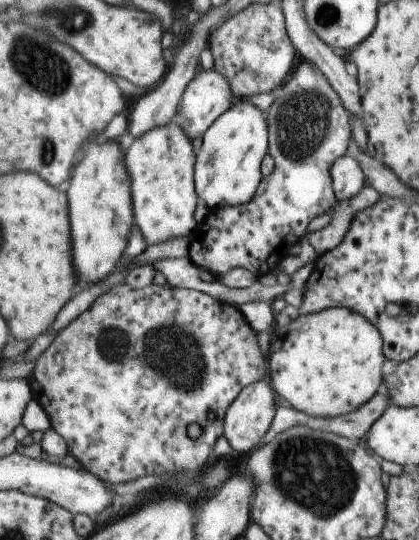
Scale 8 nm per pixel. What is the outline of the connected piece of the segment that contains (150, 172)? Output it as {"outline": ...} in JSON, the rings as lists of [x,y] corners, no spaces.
{"outline":[[[174,119],[166,125],[152,128],[148,133],[134,139],[126,152],[125,159],[132,178],[135,226],[141,229],[149,245],[156,246],[159,243],[171,241],[172,238],[190,237],[197,226],[194,213],[196,213],[196,207],[201,200],[195,184],[196,151],[192,145],[192,138],[181,126],[181,122]]]}

